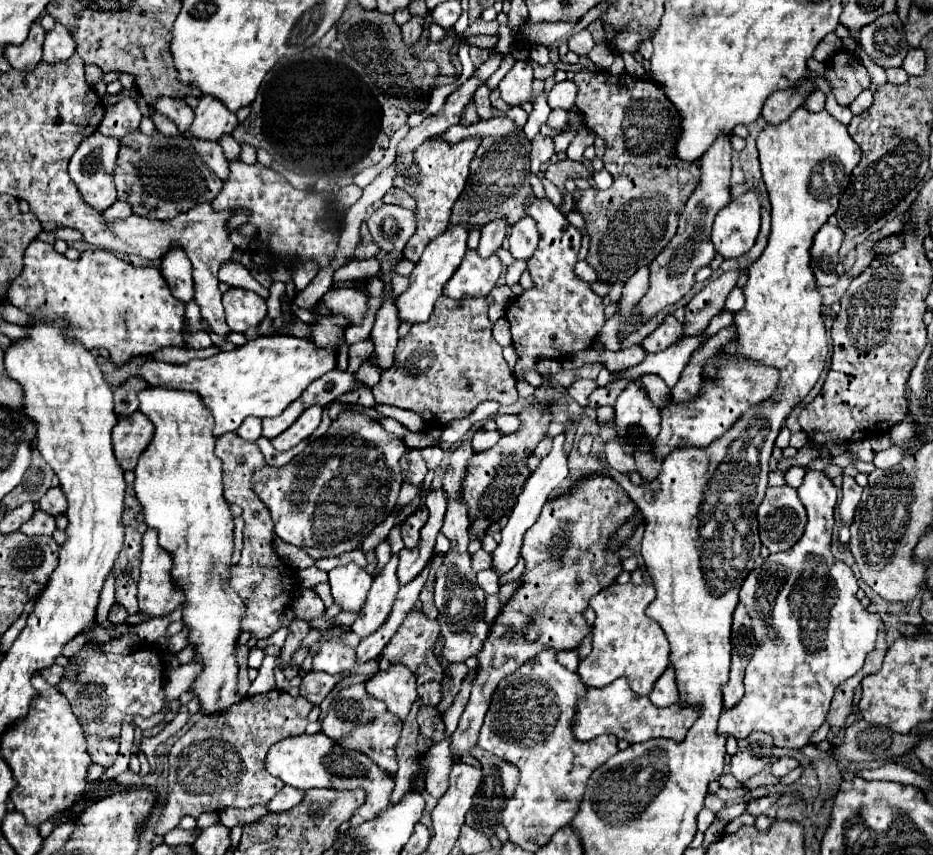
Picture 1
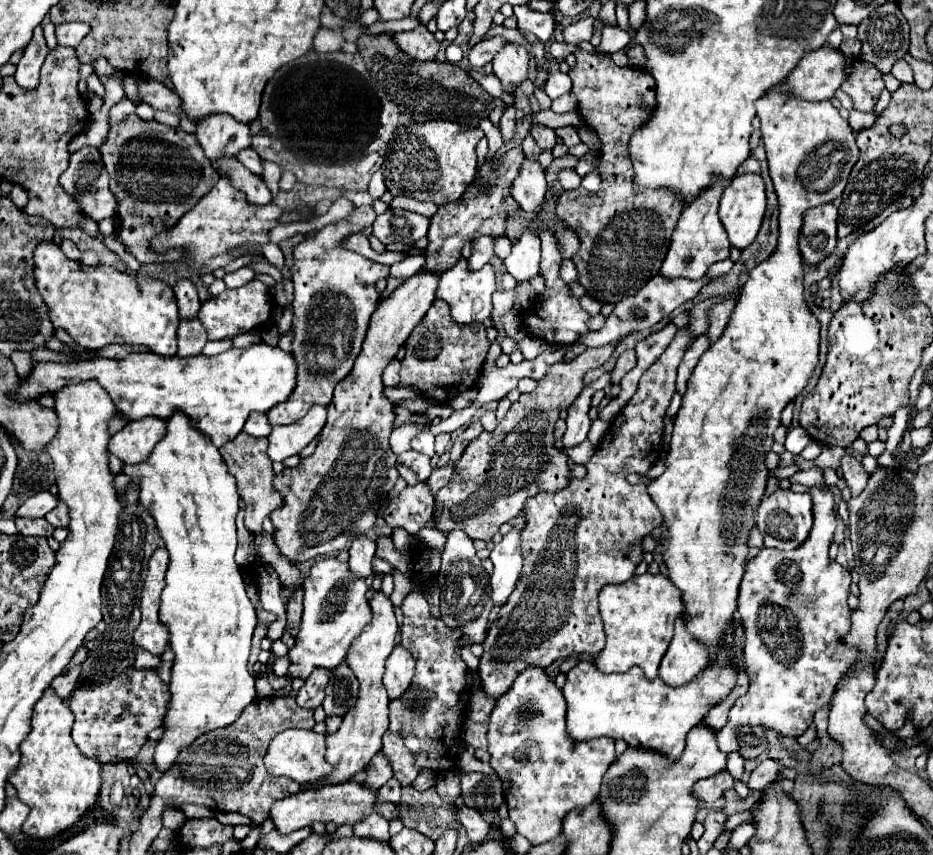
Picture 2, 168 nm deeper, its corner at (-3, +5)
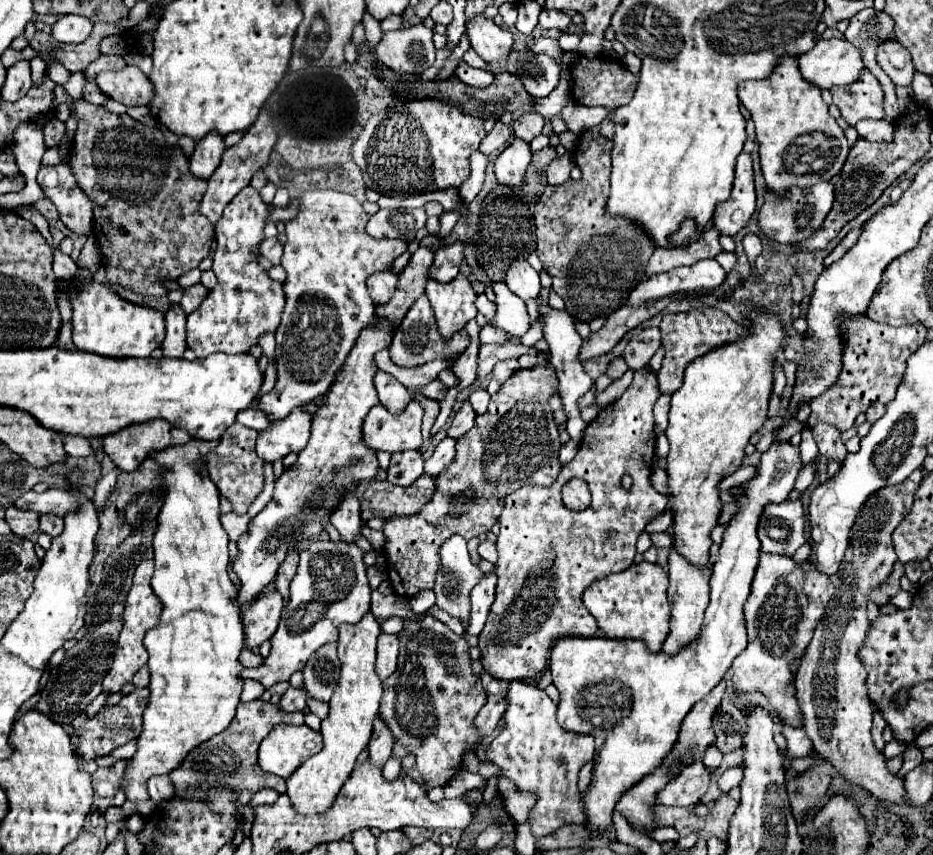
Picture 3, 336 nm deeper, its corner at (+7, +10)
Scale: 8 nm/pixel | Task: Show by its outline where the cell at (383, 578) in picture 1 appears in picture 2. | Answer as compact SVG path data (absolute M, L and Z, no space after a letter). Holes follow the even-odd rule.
M381 591L373 595L369 605L373 609L373 619L363 627L363 631L357 635L355 643L351 643L351 651L347 653L347 665L351 667L351 671L355 673L355 677L359 681L357 703L355 703L355 707L351 707L351 711L347 711L347 715L343 715L343 723L341 723L339 731L333 735L327 735L325 757L327 757L327 763L333 765L335 771L331 775L325 775L323 779L305 783L303 785L305 789L319 789L321 785L345 783L357 771L363 771L367 767L367 763L373 759L373 755L381 751L381 737L389 727L389 713L387 713L389 697L381 683L381 677L385 671L383 669L385 659L389 657L391 649L395 647L397 619L395 619L395 609L393 609L389 597L385 597Z

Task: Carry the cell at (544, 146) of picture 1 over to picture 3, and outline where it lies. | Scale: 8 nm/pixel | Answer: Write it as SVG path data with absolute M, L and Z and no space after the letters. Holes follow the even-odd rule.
M527 112L521 114L515 122L513 122L513 134L523 140L523 142L531 142L535 136L541 134L543 128L543 116L537 112Z

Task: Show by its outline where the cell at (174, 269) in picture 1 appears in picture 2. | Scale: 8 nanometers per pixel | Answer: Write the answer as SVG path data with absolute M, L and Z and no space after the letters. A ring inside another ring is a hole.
M181 279L175 285L173 291L175 291L177 305L179 305L179 317L181 317L181 321L195 319L197 317L197 311L201 307L201 301L199 301L199 295L197 295L195 285L191 281L187 281L187 279Z

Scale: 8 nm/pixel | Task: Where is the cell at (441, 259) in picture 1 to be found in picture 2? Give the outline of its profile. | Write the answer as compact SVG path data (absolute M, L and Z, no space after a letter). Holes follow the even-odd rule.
M421 271L409 277L399 289L395 289L385 301L379 303L375 313L371 315L371 323L367 329L367 337L363 341L363 349L359 357L355 359L355 365L351 373L335 387L333 401L327 407L327 423L319 435L315 453L307 459L303 459L297 467L285 469L283 473L275 475L275 489L283 497L283 505L271 513L273 521L273 541L285 559L291 563L303 563L315 557L333 555L337 551L343 551L355 537L363 535L367 529L375 525L377 511L383 507L383 501L387 499L389 491L395 487L395 481L399 477L395 469L395 453L389 447L389 435L393 429L393 403L385 397L383 389L383 371L391 359L399 353L399 349L405 345L407 337L411 335L413 327L425 317L427 309L431 307L437 291L439 275Z

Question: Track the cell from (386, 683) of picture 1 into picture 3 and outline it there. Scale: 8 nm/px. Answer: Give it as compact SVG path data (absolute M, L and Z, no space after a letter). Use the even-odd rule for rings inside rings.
M381 634L377 644L377 664L375 672L385 682L397 668L397 654L399 654L399 642L395 634Z

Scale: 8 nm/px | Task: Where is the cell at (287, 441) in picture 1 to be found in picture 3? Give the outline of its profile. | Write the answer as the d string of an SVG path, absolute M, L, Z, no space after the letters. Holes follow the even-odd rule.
M293 410L289 418L281 422L271 422L267 430L257 436L257 454L265 462L275 462L285 458L289 452L299 452L305 448L311 430L311 414L305 410Z

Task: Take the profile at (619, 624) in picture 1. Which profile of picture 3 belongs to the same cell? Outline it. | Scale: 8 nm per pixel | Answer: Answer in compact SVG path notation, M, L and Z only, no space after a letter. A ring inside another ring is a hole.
M641 562L631 568L611 574L609 578L593 582L585 594L583 604L595 616L605 638L613 640L641 640L651 652L659 652L669 632L669 600L667 600L669 578L657 564Z

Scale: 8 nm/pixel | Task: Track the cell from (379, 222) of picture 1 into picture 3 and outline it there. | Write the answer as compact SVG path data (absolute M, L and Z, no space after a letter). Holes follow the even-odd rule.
M423 208L415 210L379 210L373 214L365 226L371 238L403 238L413 240L417 232L425 226L427 214Z

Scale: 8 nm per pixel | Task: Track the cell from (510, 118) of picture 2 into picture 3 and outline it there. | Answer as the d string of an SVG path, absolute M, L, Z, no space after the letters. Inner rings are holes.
M497 120L495 126L493 126L493 130L491 130L483 140L481 140L479 150L485 152L485 154L493 154L497 148L501 148L501 146L509 140L509 136L511 136L509 126L503 124L501 120Z

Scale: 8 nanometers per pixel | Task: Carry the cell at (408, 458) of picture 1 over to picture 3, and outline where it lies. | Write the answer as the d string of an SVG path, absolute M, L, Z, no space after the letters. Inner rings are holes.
M403 450L391 456L387 480L397 486L409 486L423 474L423 456L419 450Z

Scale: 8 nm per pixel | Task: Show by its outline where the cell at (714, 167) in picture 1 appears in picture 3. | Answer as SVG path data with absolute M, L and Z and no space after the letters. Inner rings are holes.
M685 218L679 226L677 232L673 232L669 236L669 246L677 248L677 246L685 246L685 244L691 244L691 242L699 242L703 238L705 230L697 226L697 222L693 218Z

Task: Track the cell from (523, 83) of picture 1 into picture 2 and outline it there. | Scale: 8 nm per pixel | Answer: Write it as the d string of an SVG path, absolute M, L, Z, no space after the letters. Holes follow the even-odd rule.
M505 43L501 51L493 57L493 73L501 79L503 85L519 87L527 81L529 53L519 43Z

